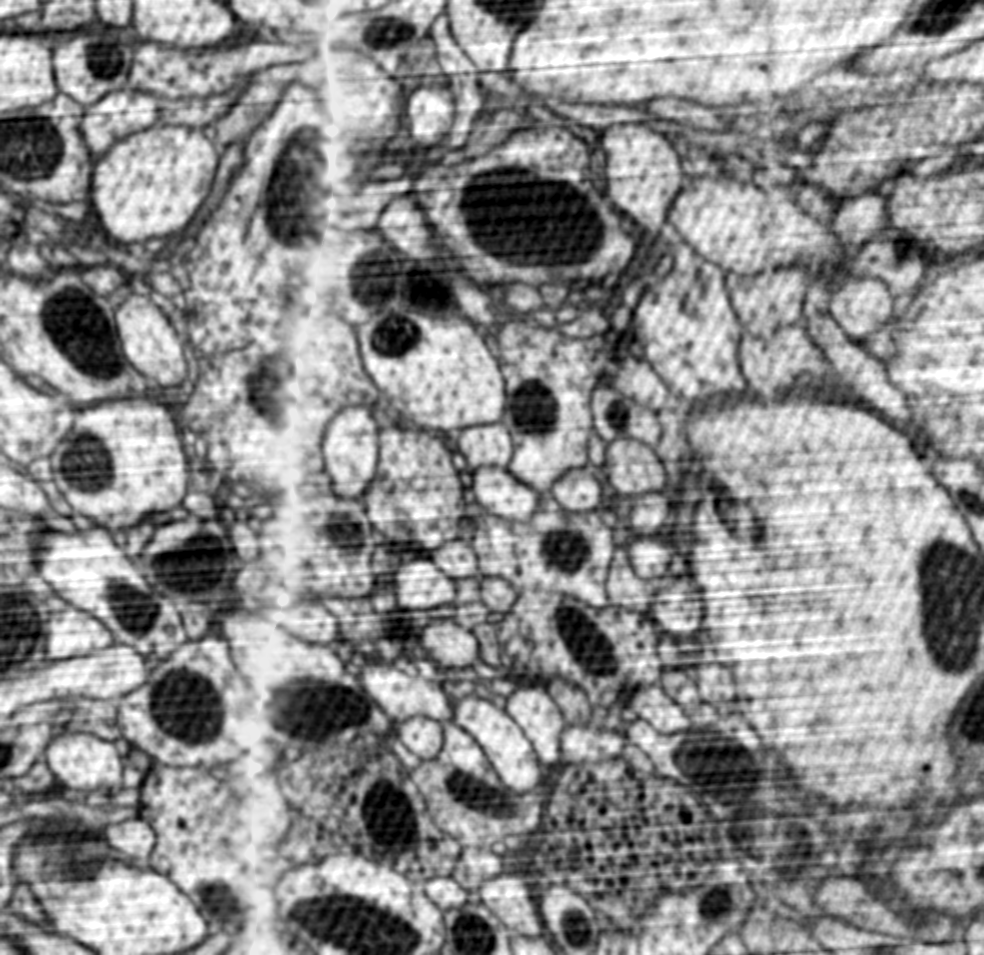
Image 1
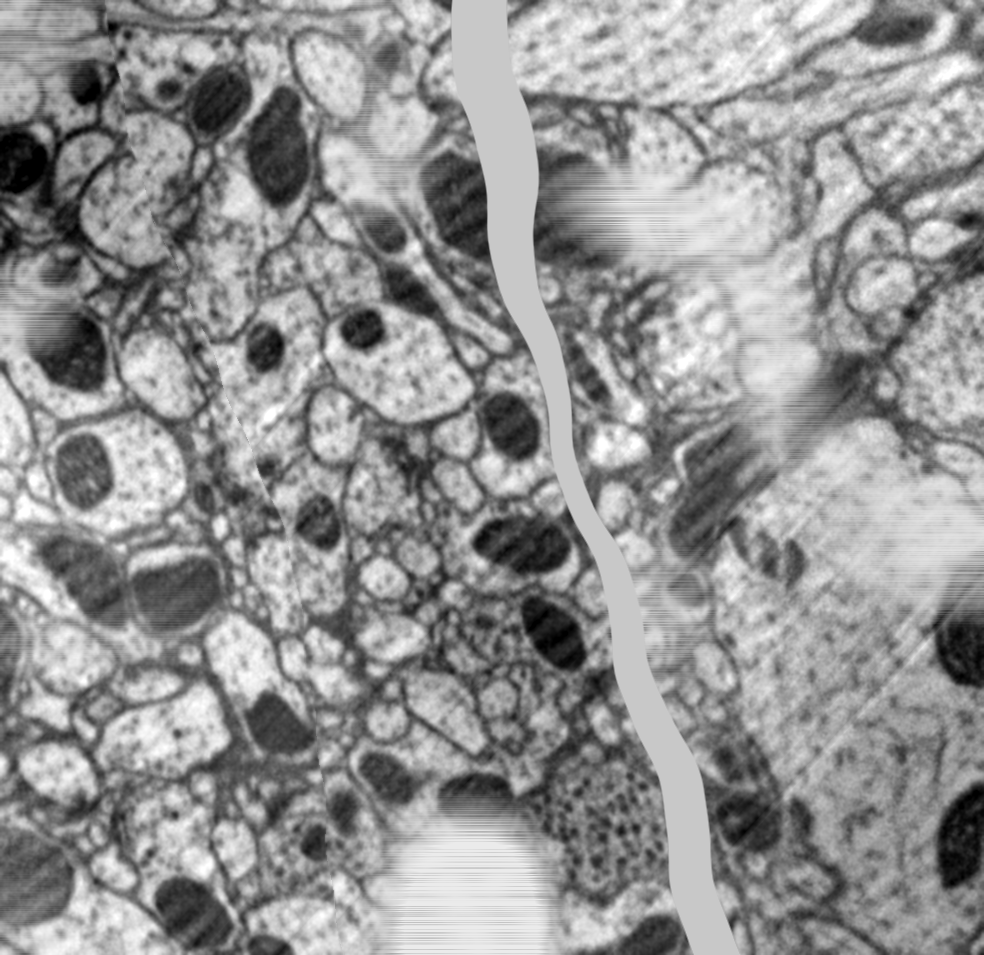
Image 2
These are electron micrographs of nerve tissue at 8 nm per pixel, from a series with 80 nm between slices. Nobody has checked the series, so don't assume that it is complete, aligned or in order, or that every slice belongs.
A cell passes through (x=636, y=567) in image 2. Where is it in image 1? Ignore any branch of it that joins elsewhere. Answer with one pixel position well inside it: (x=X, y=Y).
(x=649, y=559)

